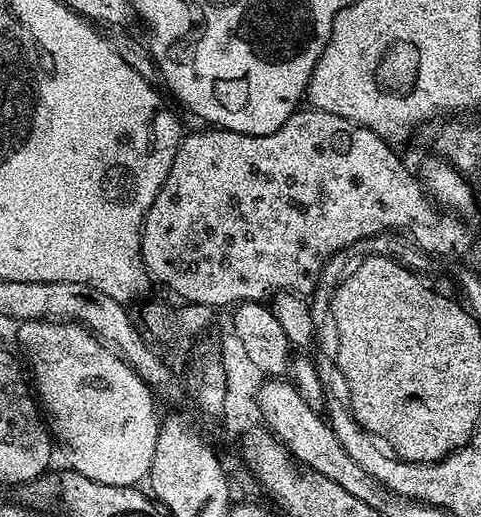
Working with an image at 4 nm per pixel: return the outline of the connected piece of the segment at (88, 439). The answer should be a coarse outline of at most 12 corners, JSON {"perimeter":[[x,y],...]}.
{"perimeter":[[71,321],[18,324],[66,466],[151,474],[156,396]]}

